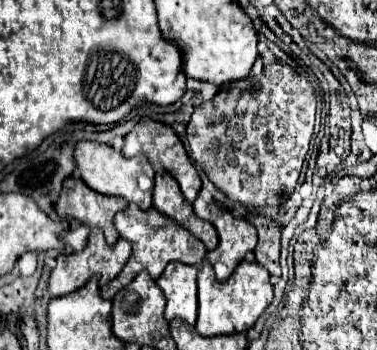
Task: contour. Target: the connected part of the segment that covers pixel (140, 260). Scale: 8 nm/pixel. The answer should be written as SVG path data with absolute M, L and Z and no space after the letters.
M129 205L127 211L115 215L115 229L121 239L131 243L133 253L131 253L127 265L123 267L123 271L119 273L119 277L115 277L115 281L101 287L103 299L113 299L115 293L121 291L125 285L129 285L141 271L147 271L153 279L159 279L159 275L163 273L167 263L181 261L185 265L199 265L207 253L205 245L199 239L195 239L185 229L179 229L179 225L175 225L171 219L155 213L153 207L147 211L141 211L137 205Z

